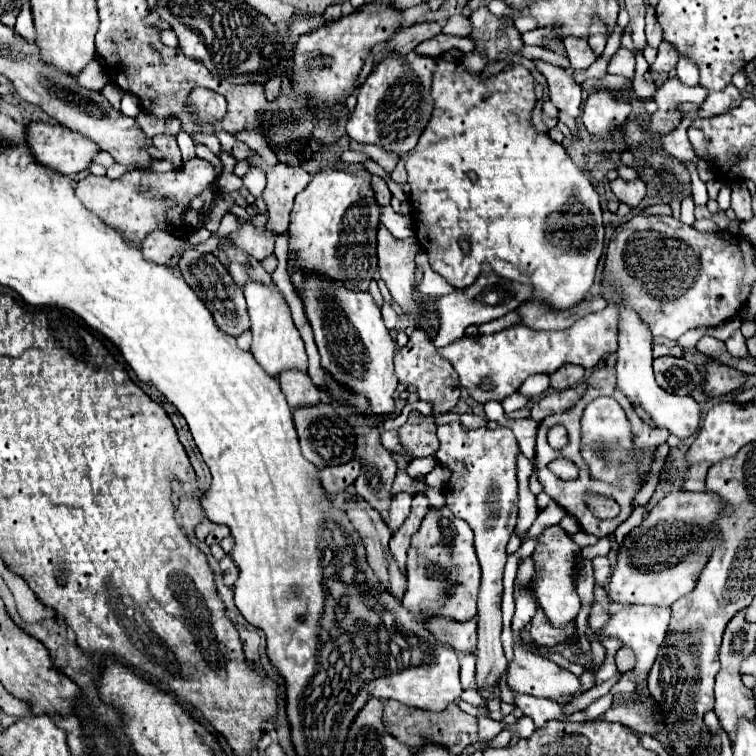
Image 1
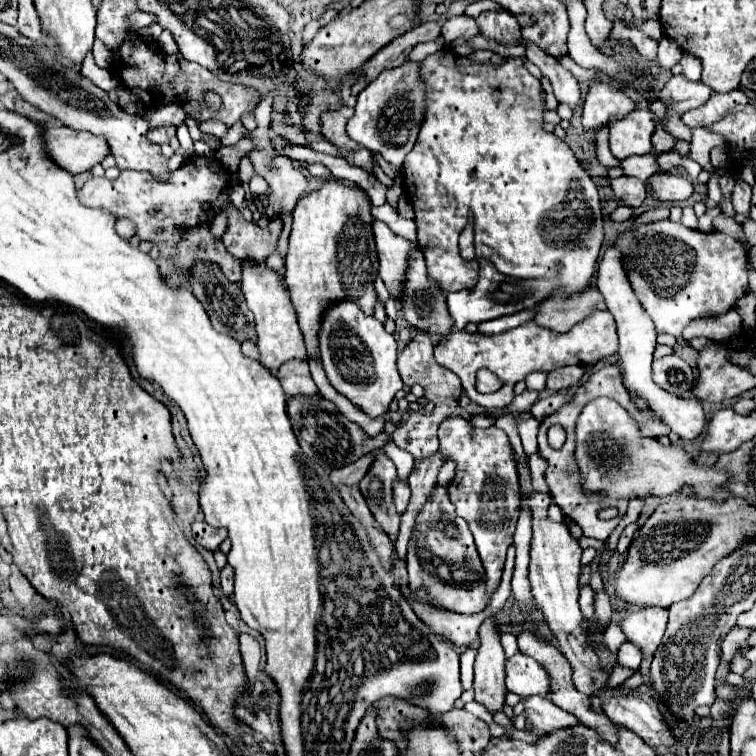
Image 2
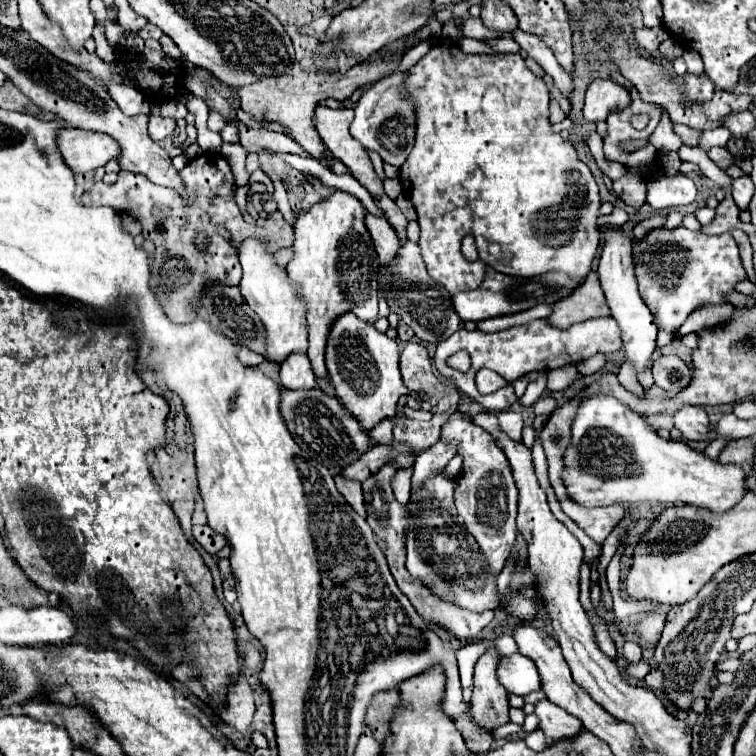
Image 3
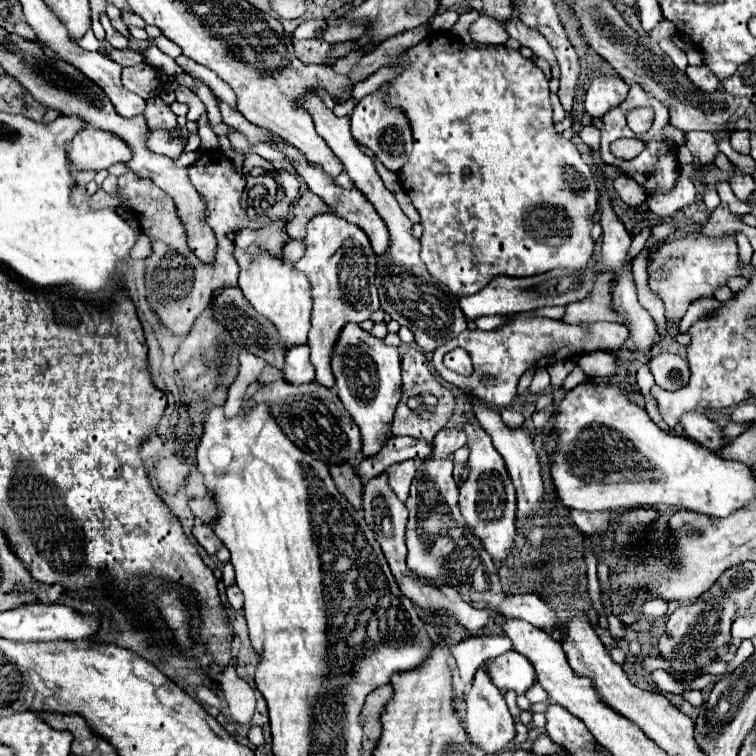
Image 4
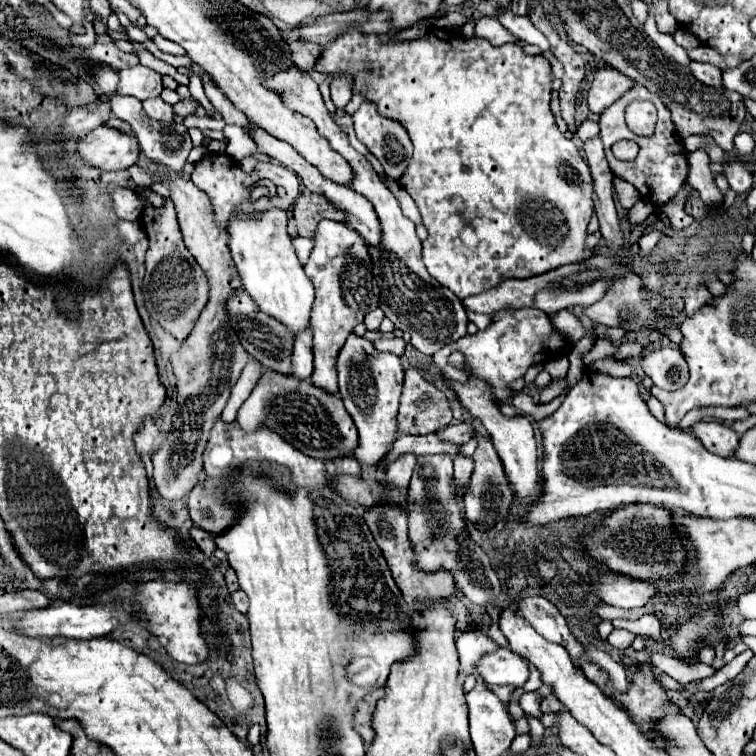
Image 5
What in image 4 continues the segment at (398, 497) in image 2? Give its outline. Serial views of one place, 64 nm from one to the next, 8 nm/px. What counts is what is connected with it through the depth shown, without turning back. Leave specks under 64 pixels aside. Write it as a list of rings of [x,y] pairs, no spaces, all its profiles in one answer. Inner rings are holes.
[[[412,460],[394,464],[392,468],[388,468],[388,476],[390,476],[388,478],[388,484],[396,492],[396,496],[398,496],[400,502],[406,502],[408,500],[408,490],[410,490],[414,472],[416,472],[416,466],[414,466]]]

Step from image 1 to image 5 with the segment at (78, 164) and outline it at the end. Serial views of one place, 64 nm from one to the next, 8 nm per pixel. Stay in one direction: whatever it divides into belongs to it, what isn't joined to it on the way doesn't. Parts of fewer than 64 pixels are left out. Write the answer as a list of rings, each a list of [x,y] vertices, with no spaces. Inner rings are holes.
[[[100,126],[78,140],[80,160],[100,170],[126,170],[138,160],[138,152],[136,140],[108,126]]]

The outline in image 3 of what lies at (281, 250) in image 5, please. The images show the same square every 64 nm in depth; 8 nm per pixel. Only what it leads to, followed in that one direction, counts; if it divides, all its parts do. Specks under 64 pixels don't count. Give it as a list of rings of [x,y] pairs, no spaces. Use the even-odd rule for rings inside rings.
[[[244,240],[240,250],[242,280],[240,290],[246,304],[260,316],[266,332],[266,358],[268,362],[284,362],[294,352],[306,352],[306,328],[304,328],[304,304],[296,300],[296,286],[288,280],[284,268],[278,268],[272,254],[266,252],[260,240]]]

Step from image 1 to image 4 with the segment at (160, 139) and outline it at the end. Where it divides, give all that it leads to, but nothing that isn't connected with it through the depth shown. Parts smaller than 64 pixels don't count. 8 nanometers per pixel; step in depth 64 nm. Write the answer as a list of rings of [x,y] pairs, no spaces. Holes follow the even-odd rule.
[[[152,98],[146,102],[146,112],[150,130],[174,130],[176,128],[176,116],[168,112],[168,104],[160,98]]]

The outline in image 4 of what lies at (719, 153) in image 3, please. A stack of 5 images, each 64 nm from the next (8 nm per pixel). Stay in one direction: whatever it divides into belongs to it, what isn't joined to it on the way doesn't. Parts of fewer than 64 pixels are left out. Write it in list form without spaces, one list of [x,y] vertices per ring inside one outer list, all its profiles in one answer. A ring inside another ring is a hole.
[[[686,132],[686,146],[694,154],[694,164],[704,168],[718,156],[718,146],[714,144],[714,138],[710,132]]]

